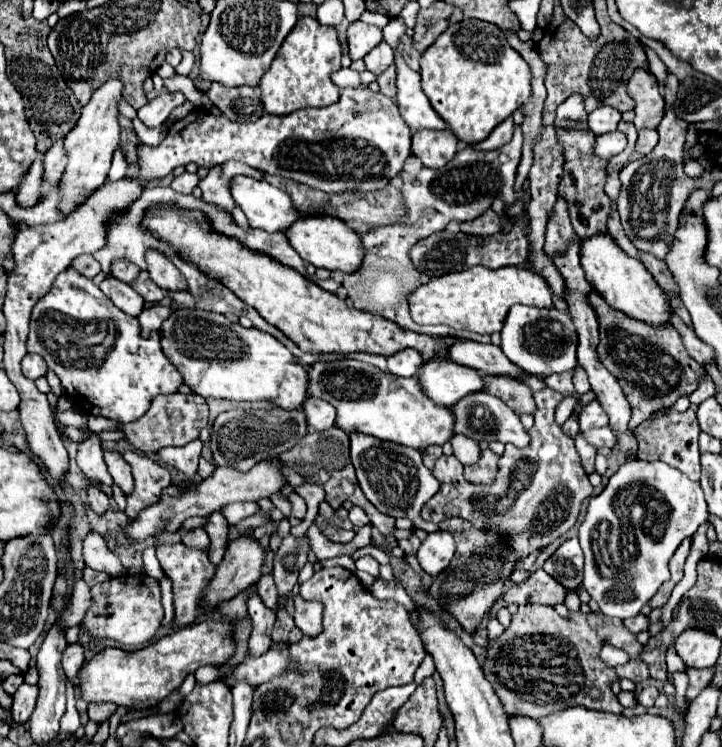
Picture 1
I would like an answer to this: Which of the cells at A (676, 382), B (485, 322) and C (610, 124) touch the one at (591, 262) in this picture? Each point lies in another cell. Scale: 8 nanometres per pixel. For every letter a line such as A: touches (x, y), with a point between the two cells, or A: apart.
A: touches (625, 313)
B: apart
C: apart

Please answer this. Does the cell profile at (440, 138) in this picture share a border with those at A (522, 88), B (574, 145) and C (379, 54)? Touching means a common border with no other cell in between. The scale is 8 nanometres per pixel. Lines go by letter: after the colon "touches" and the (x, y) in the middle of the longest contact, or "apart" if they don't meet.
A: touches (453, 133)
B: apart
C: apart

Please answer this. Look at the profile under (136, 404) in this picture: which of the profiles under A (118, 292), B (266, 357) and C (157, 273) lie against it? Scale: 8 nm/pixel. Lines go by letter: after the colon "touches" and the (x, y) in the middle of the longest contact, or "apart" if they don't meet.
A: touches (114, 303)
B: touches (168, 358)
C: apart

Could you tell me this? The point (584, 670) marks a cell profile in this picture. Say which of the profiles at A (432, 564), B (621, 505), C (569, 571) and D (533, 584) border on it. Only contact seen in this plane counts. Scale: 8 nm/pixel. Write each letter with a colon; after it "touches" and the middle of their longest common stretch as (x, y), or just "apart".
A: apart
B: touches (610, 616)
C: apart
D: touches (537, 604)

